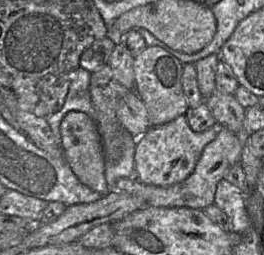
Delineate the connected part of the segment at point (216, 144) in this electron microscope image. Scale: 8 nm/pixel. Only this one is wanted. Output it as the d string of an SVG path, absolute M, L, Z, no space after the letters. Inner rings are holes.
M218 126L216 138L204 147L195 169L183 181L171 186L159 187L143 184L134 177L120 178L112 189L142 198L145 206L189 207L203 210L213 204L217 184L223 179L228 168L240 163L241 151L240 141L235 134L225 127Z

